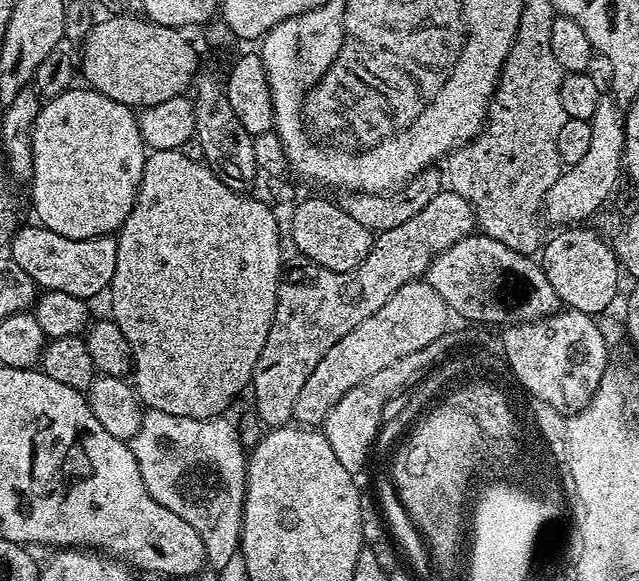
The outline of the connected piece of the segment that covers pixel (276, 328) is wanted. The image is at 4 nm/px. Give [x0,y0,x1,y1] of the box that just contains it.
[249,187,476,427]

